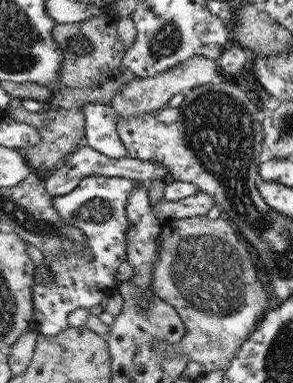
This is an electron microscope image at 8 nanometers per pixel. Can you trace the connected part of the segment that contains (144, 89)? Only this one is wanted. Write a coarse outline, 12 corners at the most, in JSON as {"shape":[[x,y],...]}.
{"shape":[[203,55],[132,80],[112,97],[117,121],[162,110],[176,93],[211,83]]}

